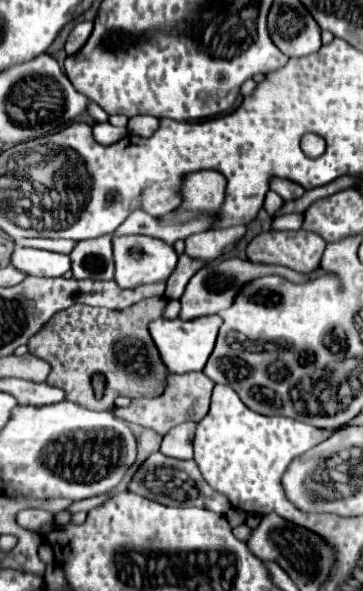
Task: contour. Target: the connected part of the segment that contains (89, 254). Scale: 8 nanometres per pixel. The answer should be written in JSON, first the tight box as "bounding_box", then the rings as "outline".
{"bounding_box":[69,236,113,280],"outline":[[[99,236],[93,240],[81,240],[69,254],[73,278],[113,280],[113,252],[111,236]]]}

